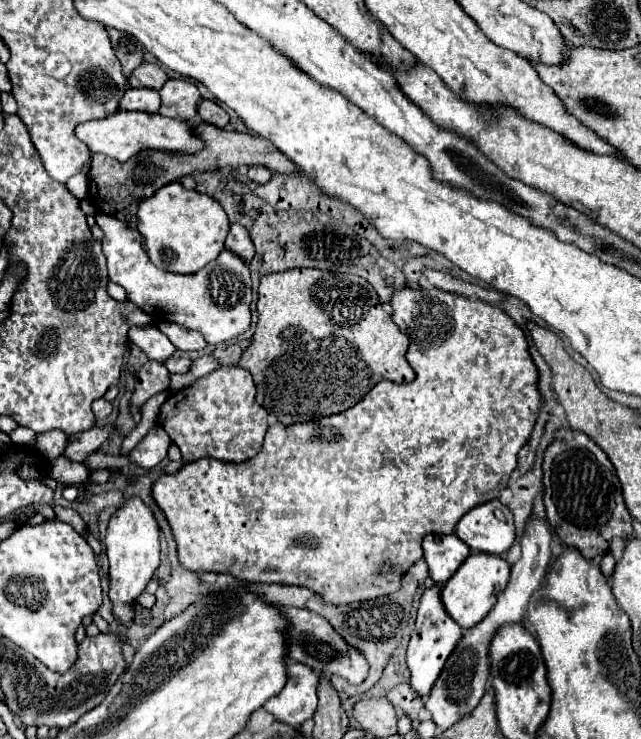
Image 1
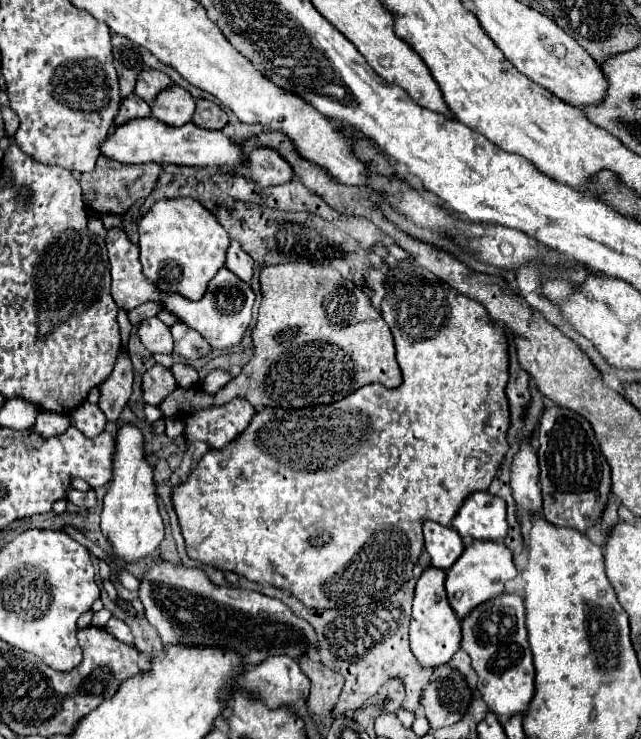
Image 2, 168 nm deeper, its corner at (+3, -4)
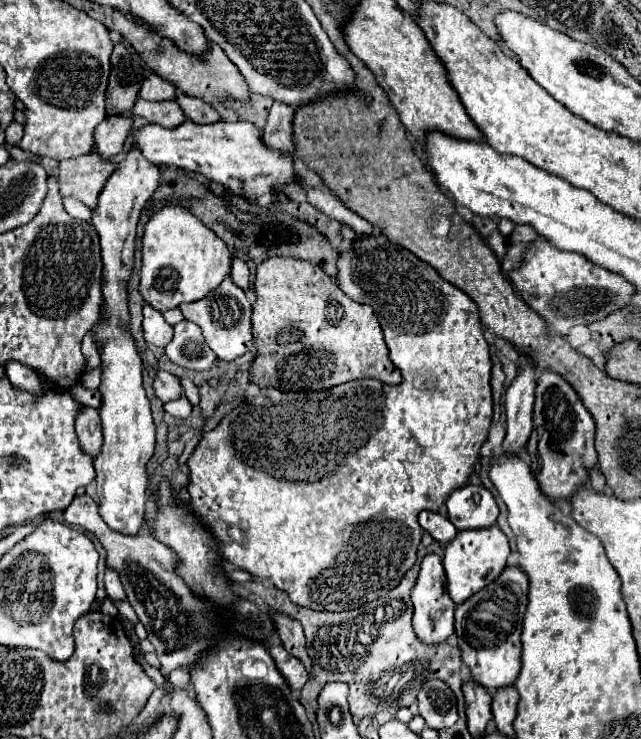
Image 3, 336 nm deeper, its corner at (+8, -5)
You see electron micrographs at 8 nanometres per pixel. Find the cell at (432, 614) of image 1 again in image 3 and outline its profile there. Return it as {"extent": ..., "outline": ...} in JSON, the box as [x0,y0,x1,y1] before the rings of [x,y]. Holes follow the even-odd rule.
{"extent":[412,554,456,646],"outline":[[[436,554],[424,556],[424,560],[420,564],[420,576],[412,588],[412,604],[414,604],[412,628],[414,628],[414,634],[420,642],[424,642],[428,646],[438,646],[454,634],[454,608],[456,608],[456,604],[448,598],[446,574],[442,568],[442,560]]]}

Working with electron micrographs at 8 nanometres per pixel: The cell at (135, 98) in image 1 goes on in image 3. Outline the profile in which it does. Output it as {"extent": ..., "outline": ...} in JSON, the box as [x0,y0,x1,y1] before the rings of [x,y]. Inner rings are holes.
{"extent":[96,114,132,160],"outline":[[[124,114],[108,116],[100,126],[96,126],[96,152],[102,158],[114,160],[128,142],[132,132],[132,118]]]}

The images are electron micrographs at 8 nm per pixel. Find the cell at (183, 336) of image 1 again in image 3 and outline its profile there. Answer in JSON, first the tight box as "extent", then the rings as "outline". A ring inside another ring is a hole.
{"extent":[166,320,216,370],"outline":[[[188,320],[174,326],[174,338],[166,346],[166,356],[188,370],[208,370],[216,360],[216,354],[206,344],[202,330]]]}

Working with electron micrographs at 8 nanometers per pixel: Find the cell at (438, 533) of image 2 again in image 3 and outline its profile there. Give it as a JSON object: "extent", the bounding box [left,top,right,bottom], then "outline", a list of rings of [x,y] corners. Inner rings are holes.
{"extent":[418,510,458,544],"outline":[[[424,510],[418,516],[418,522],[440,544],[452,542],[456,538],[456,534],[458,534],[458,530],[452,526],[452,522],[448,522],[448,518],[442,516],[442,514],[432,514],[432,512]]]}

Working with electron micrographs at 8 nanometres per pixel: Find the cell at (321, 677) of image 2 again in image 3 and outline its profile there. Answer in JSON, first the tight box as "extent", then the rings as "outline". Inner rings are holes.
{"extent":[274,612,314,674],"outline":[[[280,612],[274,614],[274,620],[276,620],[276,626],[278,626],[278,634],[282,638],[282,646],[292,656],[296,656],[306,666],[306,670],[312,674],[314,672],[312,670],[312,658],[306,652],[306,640],[304,640],[302,626],[296,620],[292,620],[292,618],[288,618],[286,614],[280,614]]]}

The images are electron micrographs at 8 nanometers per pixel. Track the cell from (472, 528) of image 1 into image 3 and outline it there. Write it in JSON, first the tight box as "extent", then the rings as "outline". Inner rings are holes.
{"extent":[448,486,498,530],"outline":[[[462,486],[448,496],[448,518],[458,530],[480,530],[496,524],[498,504],[484,486]]]}

